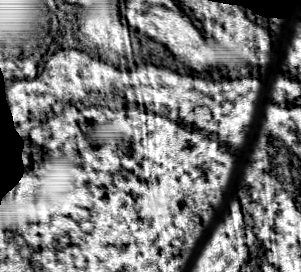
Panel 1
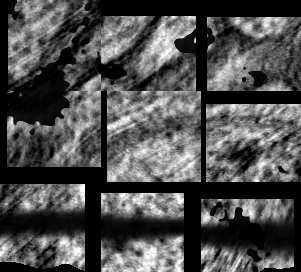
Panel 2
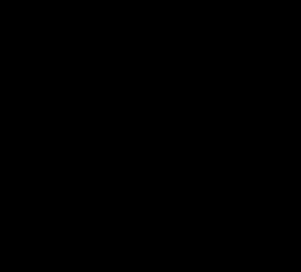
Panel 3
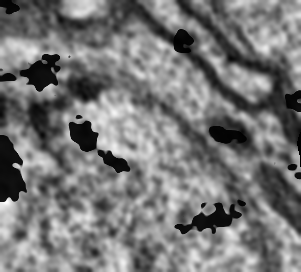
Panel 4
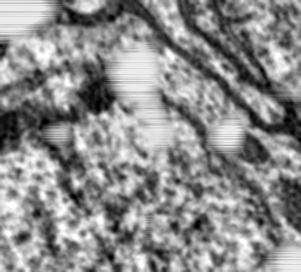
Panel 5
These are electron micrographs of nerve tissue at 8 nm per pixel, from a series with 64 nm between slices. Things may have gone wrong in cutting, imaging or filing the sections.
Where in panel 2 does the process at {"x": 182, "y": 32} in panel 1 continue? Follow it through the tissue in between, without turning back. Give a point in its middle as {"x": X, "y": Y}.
{"x": 185, "y": 23}

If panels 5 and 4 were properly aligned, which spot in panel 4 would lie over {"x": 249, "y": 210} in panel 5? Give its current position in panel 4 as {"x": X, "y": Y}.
{"x": 232, "y": 198}

